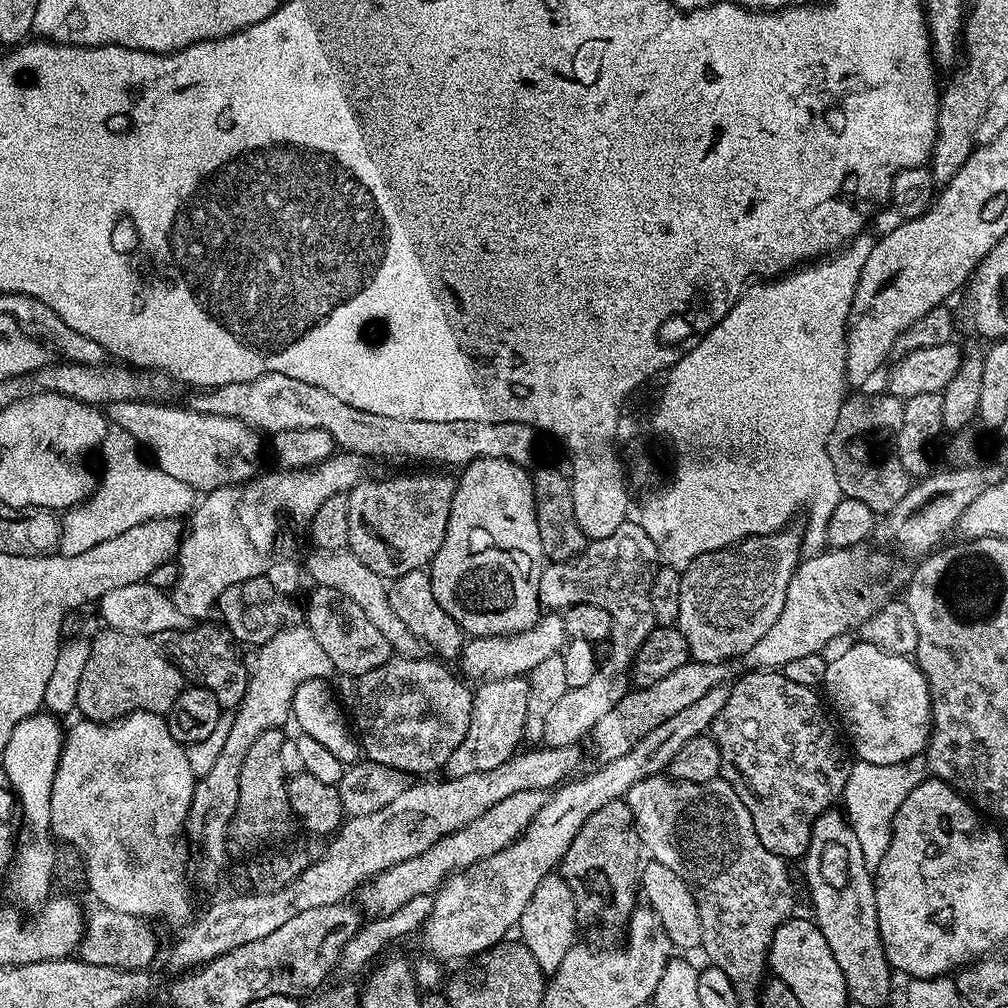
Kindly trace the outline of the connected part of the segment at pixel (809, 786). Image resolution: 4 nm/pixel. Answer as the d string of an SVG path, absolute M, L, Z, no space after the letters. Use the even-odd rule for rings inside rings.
M780 670L748 671L752 672L746 673L736 685L731 685L726 698L726 706L722 706L722 710L718 710L718 718L714 718L710 729L710 735L716 741L720 755L720 776L731 786L734 794L738 794L738 798L742 798L742 806L746 806L746 810L750 810L750 818L754 822L758 842L762 842L762 846L766 846L766 850L770 850L770 854L780 857L785 862L799 861L808 852L814 822L820 815L829 811L835 805L832 803L836 799L839 801L843 797L844 787L848 781L850 760L844 757L844 748L840 745L840 736L836 733L835 726L832 725L833 717L830 715L829 709L827 707L824 709L820 705L819 698L816 697L818 695L817 689L798 686L798 682L790 682L790 678L786 678L783 671Z

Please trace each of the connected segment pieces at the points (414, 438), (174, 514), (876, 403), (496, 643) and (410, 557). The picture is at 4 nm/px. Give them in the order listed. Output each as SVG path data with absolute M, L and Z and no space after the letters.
M267 372L265 376L259 376L253 380L246 382L234 382L227 384L221 388L214 388L211 390L200 390L196 397L190 402L190 408L195 412L205 412L206 414L214 414L215 416L229 416L235 420L241 420L251 426L251 428L259 430L264 434L271 434L274 432L281 432L282 430L298 430L299 428L321 428L326 430L326 434L330 434L330 438L334 438L334 442L343 451L356 452L358 455L365 458L373 458L372 456L401 456L404 460L433 460L433 465L444 466L440 464L457 464L463 466L474 462L480 456L486 458L506 458L515 464L522 464L525 466L531 465L532 455L536 452L536 439L538 433L536 429L526 426L522 422L418 422L414 418L385 418L382 414L370 414L366 410L358 410L354 406L346 406L346 402L341 402L340 399L334 398L334 394L326 394L326 390L322 390L318 386L310 386L310 382L298 382L298 378L290 378L286 374L278 374L277 372Z
M111 425L104 435L100 455L104 460L102 480L83 504L67 511L61 519L59 555L73 557L90 550L131 526L155 519L175 519L187 515L195 507L197 493L178 478L140 454L137 440L121 427Z
M881 394L871 400L868 396L845 395L838 410L838 422L828 439L830 462L838 477L841 497L849 496L854 502L863 502L877 514L887 514L906 498L910 487L910 477L895 455L884 456L884 444L875 440L868 432L895 433L900 427L902 401L896 396Z
M544 614L536 624L518 634L509 636L474 636L463 641L463 651L458 656L460 668L469 676L469 681L483 682L510 678L527 677L540 662L557 655L566 643L564 618L560 614Z
M432 471L436 472L416 472L413 476L388 476L385 480L365 478L347 493L350 506L347 547L370 570L385 580L396 579L408 571L425 569L441 548L446 522L450 518L450 502L454 498L456 480L443 476L440 473L443 471Z

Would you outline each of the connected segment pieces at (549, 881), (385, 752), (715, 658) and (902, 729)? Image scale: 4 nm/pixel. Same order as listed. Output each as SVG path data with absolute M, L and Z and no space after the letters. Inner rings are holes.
M545 874L538 886L534 886L534 894L526 902L526 908L520 915L518 925L519 939L534 954L534 962L546 974L555 972L556 968L566 958L566 950L572 948L576 936L576 900L572 896L570 886L566 886L563 876L559 874Z
M394 654L390 656L386 662L382 663L381 666L376 666L374 670L368 670L365 674L344 674L339 677L340 682L336 684L338 696L349 719L352 721L355 735L360 742L361 751L367 761L385 765L386 767L390 767L410 776L411 774L430 774L440 767L442 769L447 767L450 756L454 754L454 750L461 744L469 729L469 718L470 714L473 712L473 698L475 693L467 683L464 683L464 685L454 677L445 667L447 665L443 661L436 658L431 659L432 660L426 659L426 656L414 657Z
M792 526L765 536L747 536L729 548L702 554L696 561L683 569L678 594L678 618L675 626L680 629L688 643L689 657L697 664L719 664L731 661L731 656L746 654L778 622L782 606L786 602L786 586L794 570L802 560L802 536Z
M857 641L856 644L848 647L844 652L840 653L836 658L831 657L828 660L826 674L824 675L823 691L826 690L827 696L830 698L831 707L835 715L841 718L852 742L852 746L857 754L859 761L870 762L871 765L896 765L902 764L910 757L919 756L927 747L928 739L931 736L932 728L932 705L931 696L929 694L929 684L925 680L925 676L915 664L911 657L890 654L888 651L882 650L880 647L874 646L872 643Z

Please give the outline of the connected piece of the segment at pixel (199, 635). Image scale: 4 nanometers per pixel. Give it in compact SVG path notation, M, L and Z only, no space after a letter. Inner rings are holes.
M200 622L195 626L189 626L182 630L166 630L158 637L158 647L161 652L167 654L178 665L181 672L189 681L195 682L199 687L210 690L210 694L214 694L214 698L218 698L221 709L235 710L239 708L242 698L246 694L246 686L248 685L248 677L250 675L249 665L244 664L244 660L240 657L242 651L241 645L230 634L230 630L216 624L204 624L208 622Z

